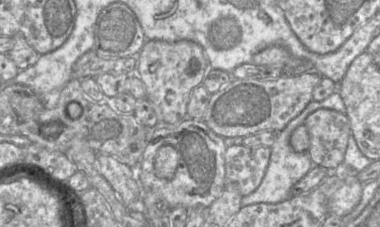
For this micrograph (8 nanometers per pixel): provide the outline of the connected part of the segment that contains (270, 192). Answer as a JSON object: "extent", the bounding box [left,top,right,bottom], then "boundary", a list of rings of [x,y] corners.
{"extent":[242,91,346,206],"boundary":[[[337,91],[325,100],[311,101],[296,118],[291,120],[287,126],[279,132],[276,141],[271,146],[270,160],[262,182],[254,192],[242,197],[242,206],[248,206],[256,203],[277,204],[291,197],[292,187],[313,168],[313,162],[307,153],[297,153],[292,149],[290,145],[290,137],[292,132],[299,125],[303,124],[311,113],[318,109],[332,109],[346,114],[345,104]]]}

